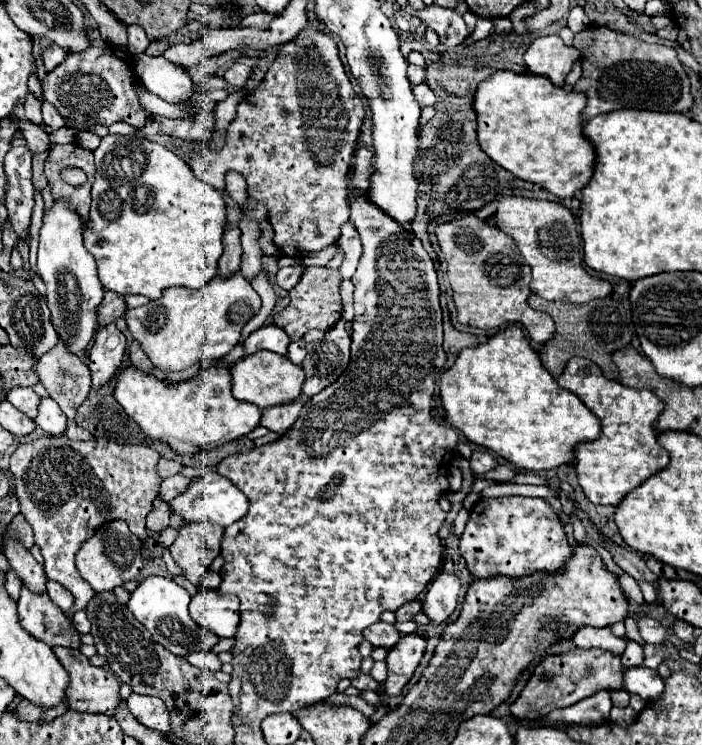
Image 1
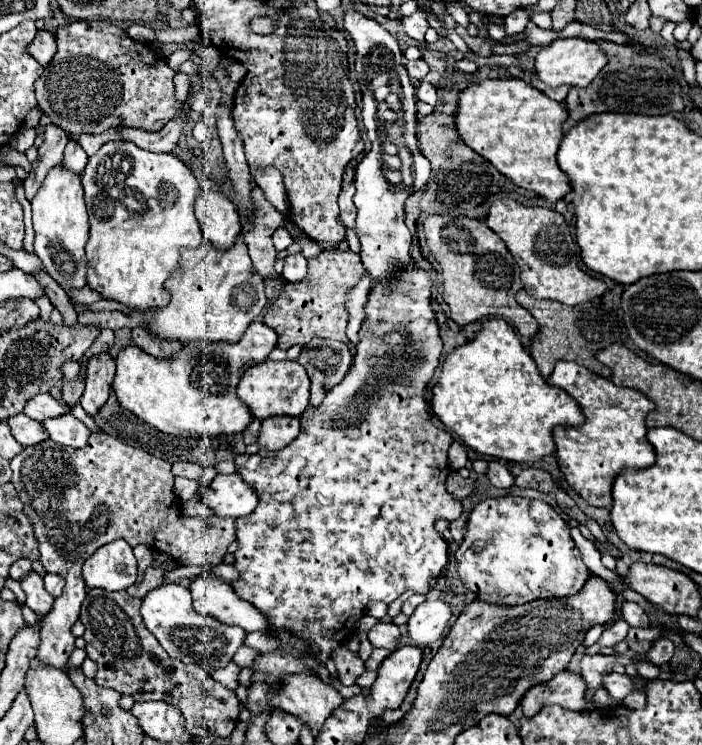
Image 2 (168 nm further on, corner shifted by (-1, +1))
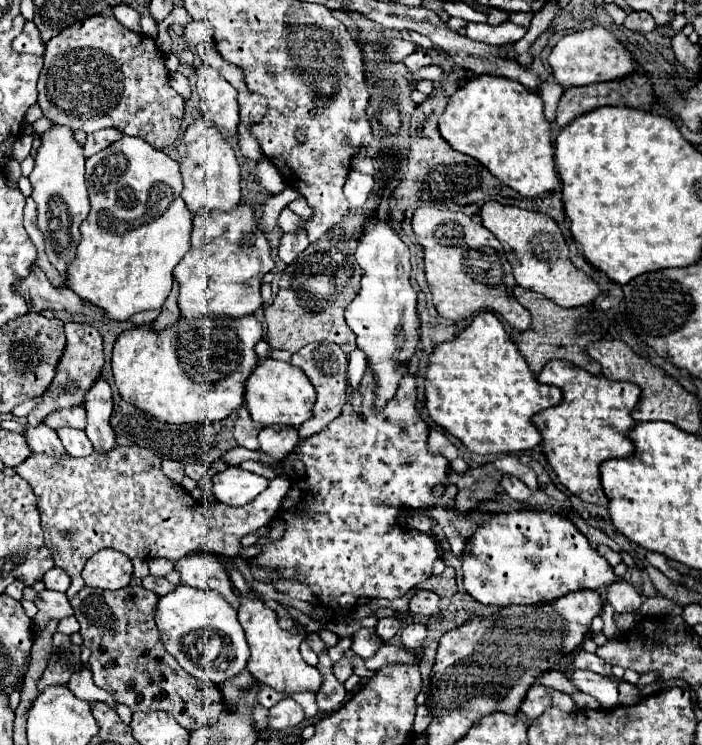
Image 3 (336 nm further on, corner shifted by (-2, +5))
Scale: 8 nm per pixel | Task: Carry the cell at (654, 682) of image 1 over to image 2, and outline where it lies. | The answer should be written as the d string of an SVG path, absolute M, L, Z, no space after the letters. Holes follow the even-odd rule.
M610 672L610 674L604 678L602 688L610 694L612 700L622 702L622 700L626 698L626 694L632 692L632 690L640 690L640 692L644 692L644 688L646 688L646 680L642 680L642 678L630 678L630 676L626 676L626 674Z

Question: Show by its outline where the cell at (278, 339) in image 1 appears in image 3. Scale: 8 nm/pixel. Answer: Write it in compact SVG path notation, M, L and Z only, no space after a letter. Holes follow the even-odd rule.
M247 316L247 318L239 318L239 322L225 322L225 324L217 324L215 318L199 318L199 322L187 322L185 318L179 318L179 322L163 332L153 332L149 324L139 326L135 330L127 330L123 332L113 348L113 376L115 376L115 384L117 390L121 394L121 398L125 402L131 402L133 406L137 406L139 410L151 414L153 418L157 418L159 422L165 424L195 424L195 422L215 422L215 420L223 420L227 418L231 412L235 412L237 408L243 406L245 402L245 380L251 374L251 370L257 366L257 354L255 354L255 344L263 340L263 328L259 324L259 320L255 316Z

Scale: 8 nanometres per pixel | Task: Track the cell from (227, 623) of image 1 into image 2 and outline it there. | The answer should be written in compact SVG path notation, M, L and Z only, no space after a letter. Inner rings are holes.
M214 574L196 576L190 584L190 592L198 612L214 616L224 624L240 626L246 632L266 632L270 628L266 616L260 610L250 606L250 602L238 598L234 588Z

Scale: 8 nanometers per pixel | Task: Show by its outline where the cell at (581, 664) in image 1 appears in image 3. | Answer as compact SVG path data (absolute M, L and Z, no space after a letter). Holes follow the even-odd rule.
M533 684L521 704L521 712L529 718L529 720L535 720L539 718L545 708L559 708L563 712L575 712L577 710L577 704L575 700L565 694L565 692L559 692L555 688L547 688L547 686L541 686L541 684Z

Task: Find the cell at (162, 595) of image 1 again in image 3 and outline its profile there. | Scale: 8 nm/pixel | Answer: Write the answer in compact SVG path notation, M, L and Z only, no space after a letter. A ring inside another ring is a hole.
M179 584L173 592L159 596L159 602L153 610L159 632L163 634L165 650L189 672L205 682L219 684L221 680L235 676L241 668L245 668L249 658L249 646L245 640L245 632L237 620L237 610L229 606L219 594L195 590L191 586ZM213 638L219 638L221 648L217 652L217 668L205 668L199 664L201 656L209 652L209 644Z

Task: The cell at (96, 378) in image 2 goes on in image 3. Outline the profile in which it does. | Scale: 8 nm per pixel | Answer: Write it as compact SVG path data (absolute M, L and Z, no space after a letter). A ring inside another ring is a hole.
M99 376L85 398L85 410L87 410L87 438L93 442L93 448L103 452L111 450L115 446L115 434L109 426L109 416L113 410L111 400L111 388L103 376Z

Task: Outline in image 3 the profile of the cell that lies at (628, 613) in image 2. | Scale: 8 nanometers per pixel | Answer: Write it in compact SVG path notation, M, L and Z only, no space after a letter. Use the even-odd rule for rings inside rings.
M625 580L615 582L607 588L607 600L615 608L617 614L639 612L641 604L643 604L643 596Z

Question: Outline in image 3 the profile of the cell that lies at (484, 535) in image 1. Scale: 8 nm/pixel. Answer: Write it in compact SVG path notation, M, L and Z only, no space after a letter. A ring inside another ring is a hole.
M537 508L485 514L485 522L465 542L461 562L465 590L477 602L491 606L539 604L583 588L607 588L621 580L571 520Z

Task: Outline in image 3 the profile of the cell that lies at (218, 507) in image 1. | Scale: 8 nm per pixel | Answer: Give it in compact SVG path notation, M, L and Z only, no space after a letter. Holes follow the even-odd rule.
M239 466L227 468L213 476L213 492L221 504L245 506L269 486L269 480L247 472Z

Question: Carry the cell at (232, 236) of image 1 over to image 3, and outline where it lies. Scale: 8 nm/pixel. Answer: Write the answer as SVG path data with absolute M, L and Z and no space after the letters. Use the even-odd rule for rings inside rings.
M195 112L195 122L187 128L177 150L181 154L181 174L185 186L181 198L185 200L191 214L199 214L199 210L203 208L231 212L239 206L241 174L235 152L223 138L223 134L215 130L215 126L211 126L211 122L207 122L207 118L203 118L201 112Z

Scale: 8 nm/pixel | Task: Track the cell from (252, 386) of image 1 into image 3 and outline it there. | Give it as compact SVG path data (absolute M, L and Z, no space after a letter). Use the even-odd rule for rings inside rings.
M267 358L249 374L245 382L245 400L251 418L263 426L271 424L301 426L307 418L311 418L311 410L315 404L315 390L301 368L289 362Z

